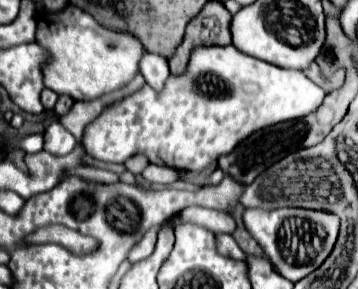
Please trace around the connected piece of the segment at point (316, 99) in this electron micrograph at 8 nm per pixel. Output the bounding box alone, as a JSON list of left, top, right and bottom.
[84,46,326,170]

